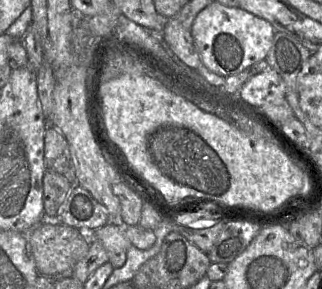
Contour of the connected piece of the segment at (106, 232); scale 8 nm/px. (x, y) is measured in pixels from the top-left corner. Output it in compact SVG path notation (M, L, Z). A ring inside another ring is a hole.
M107 223L94 231L94 238L100 241L109 257L113 268L120 268L126 262L127 251L131 242L125 236L125 230L130 225Z

